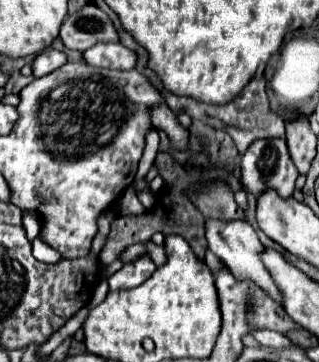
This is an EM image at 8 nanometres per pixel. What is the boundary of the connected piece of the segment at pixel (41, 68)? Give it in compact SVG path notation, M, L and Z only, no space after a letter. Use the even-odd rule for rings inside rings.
M47 48L43 50L35 60L33 60L33 76L35 78L41 78L57 68L61 68L63 64L67 62L67 54L63 50L53 50L53 48Z

